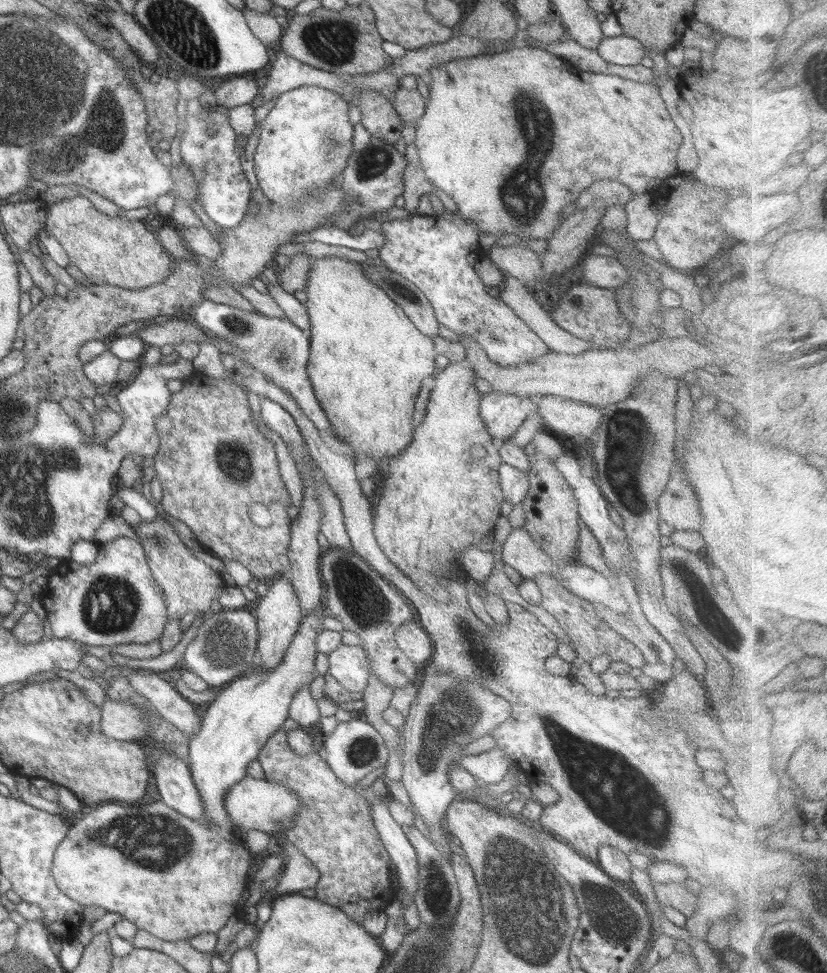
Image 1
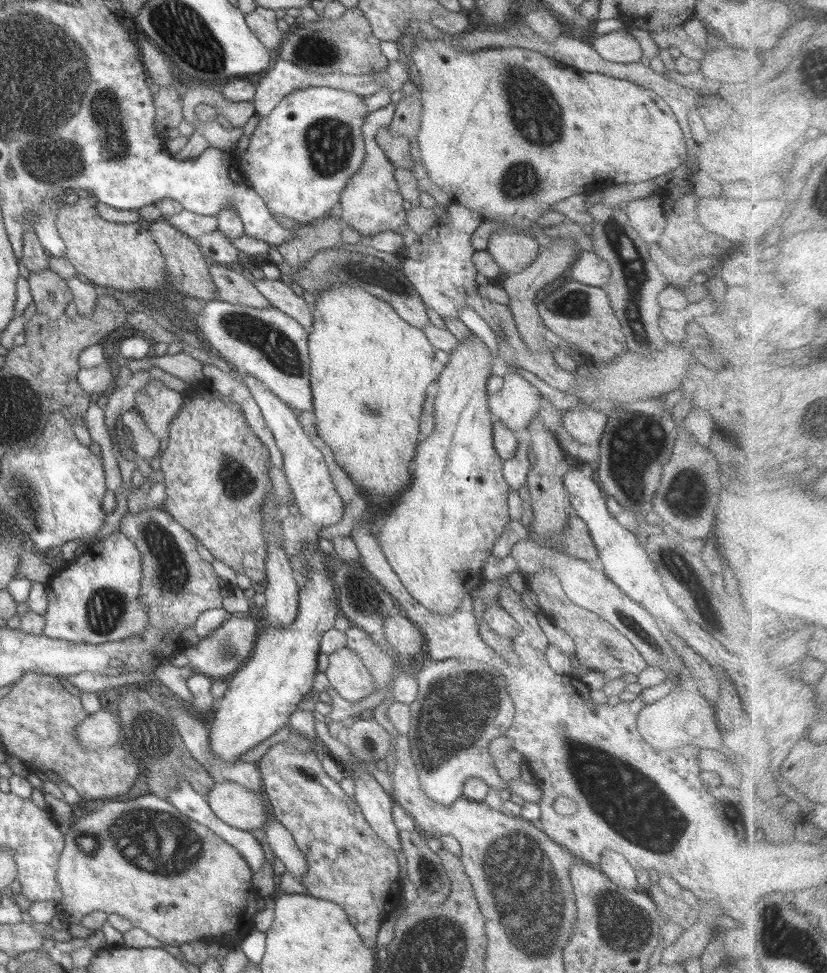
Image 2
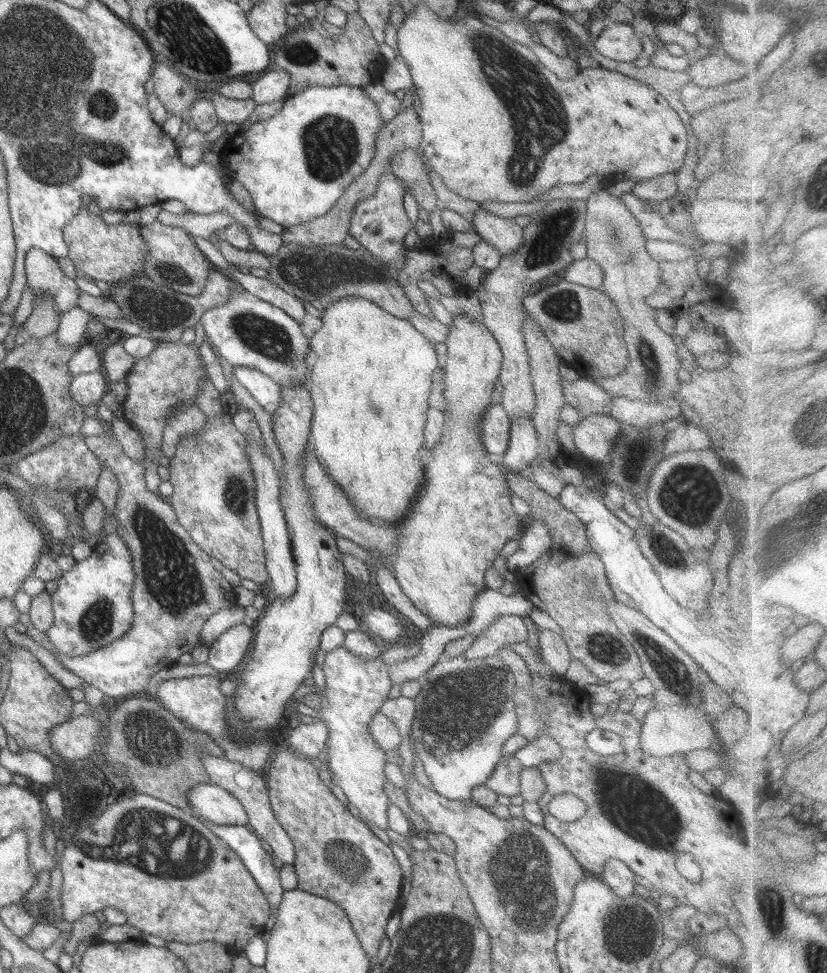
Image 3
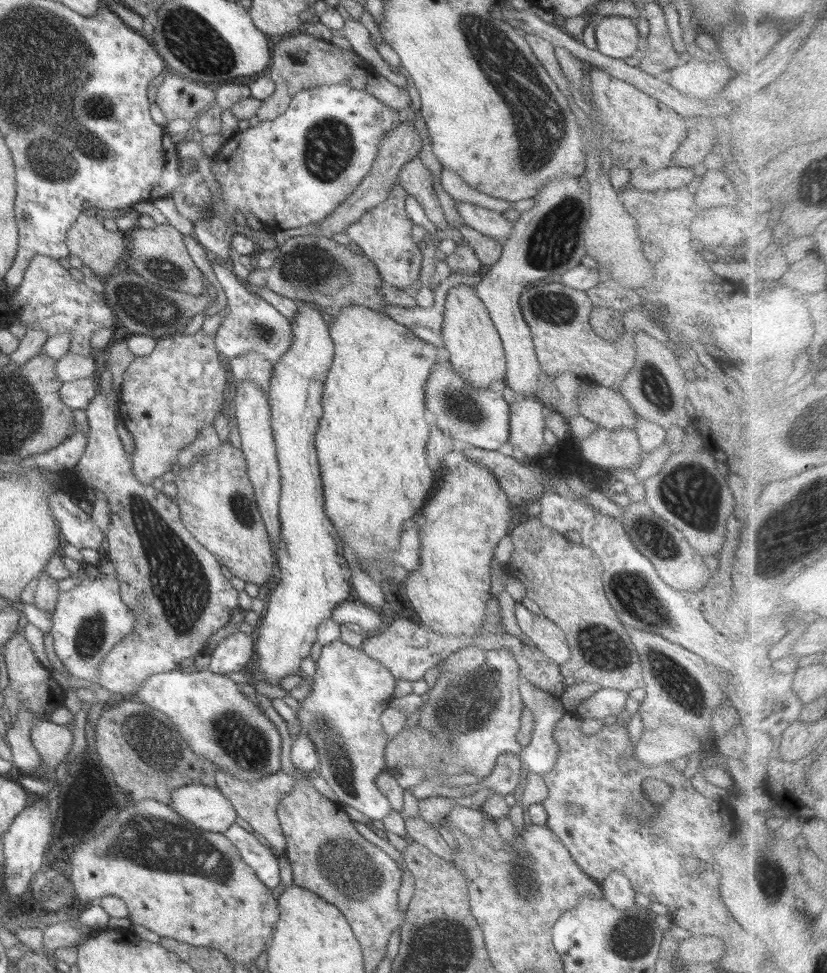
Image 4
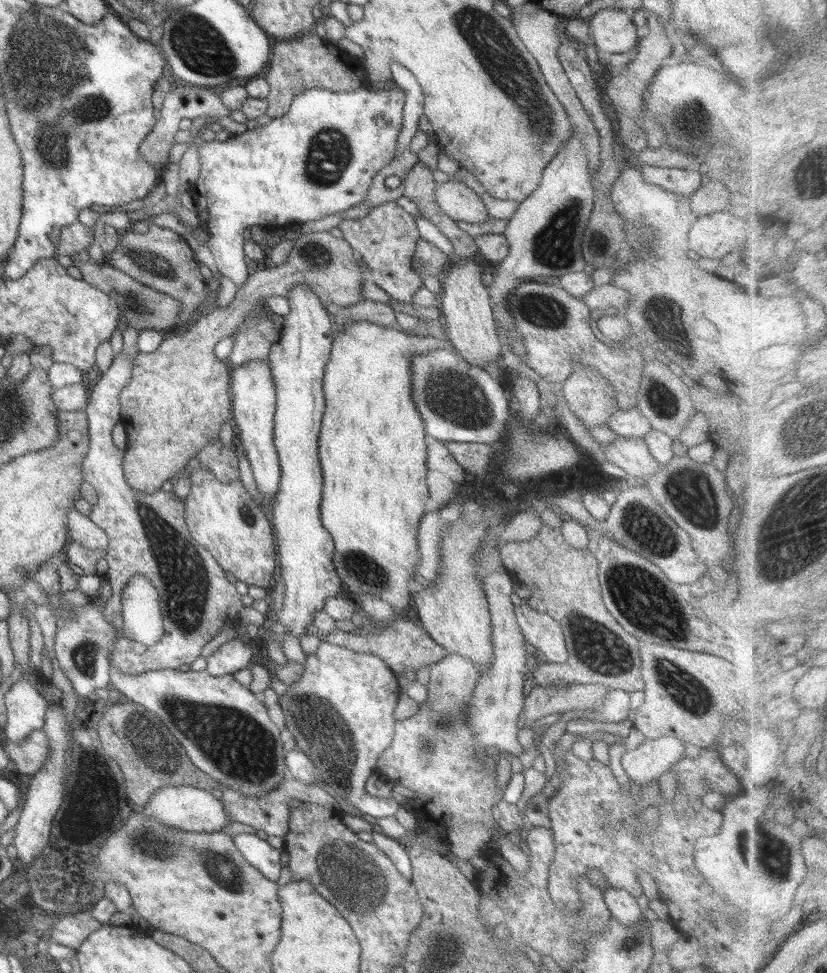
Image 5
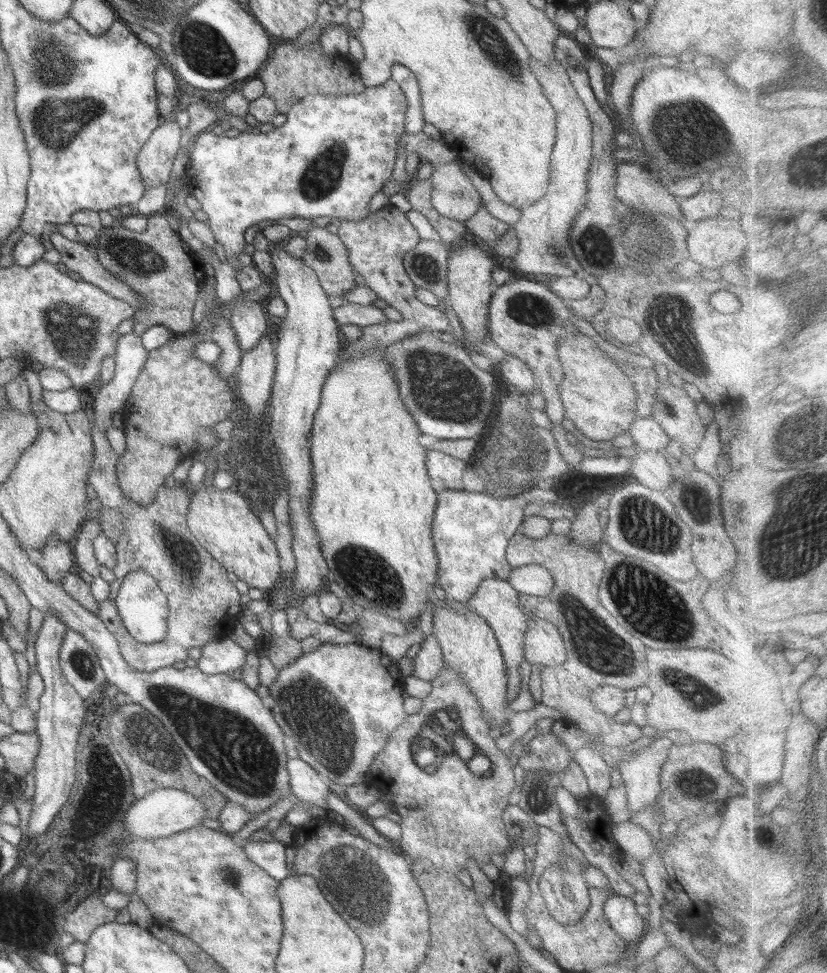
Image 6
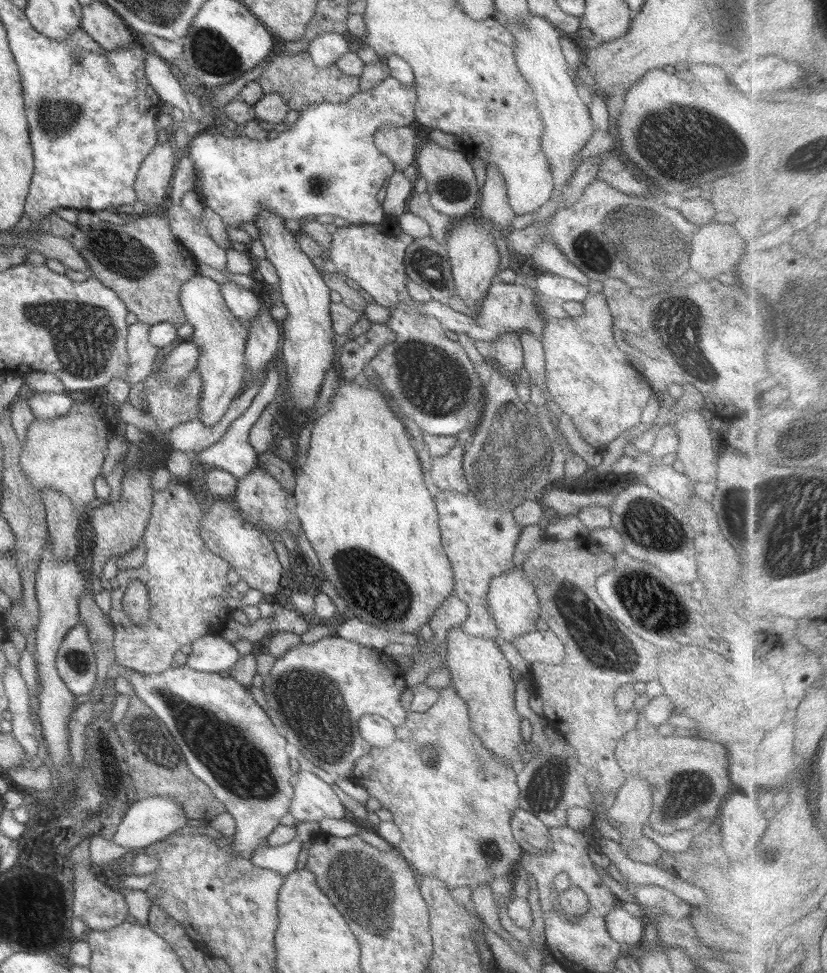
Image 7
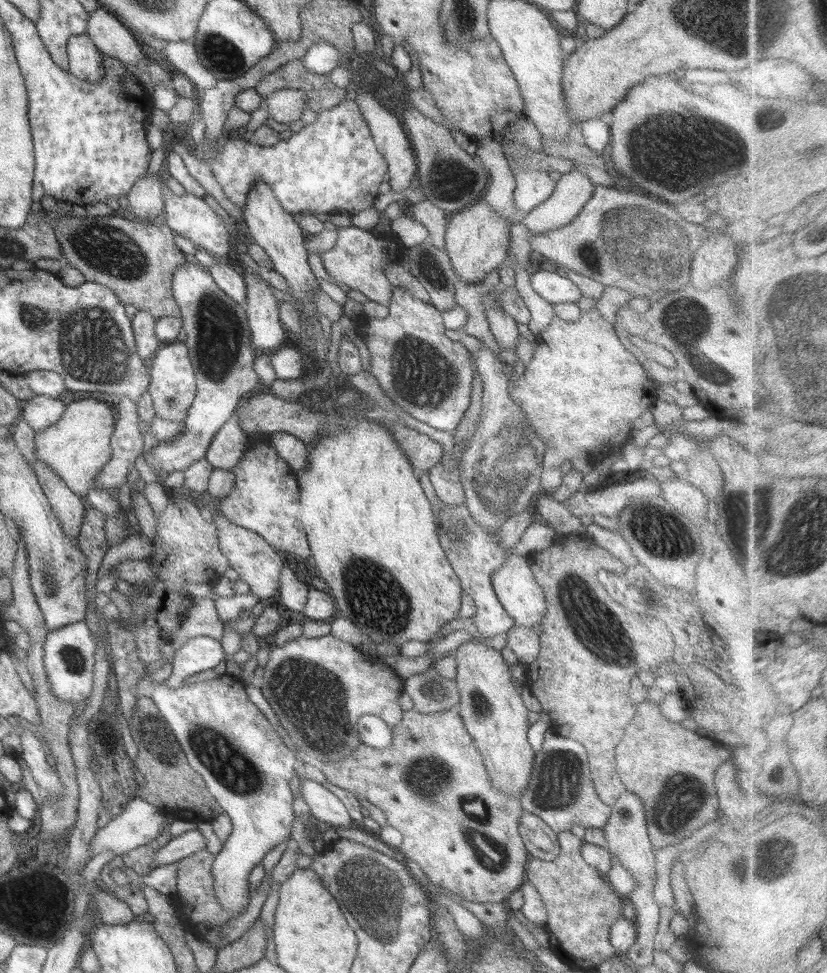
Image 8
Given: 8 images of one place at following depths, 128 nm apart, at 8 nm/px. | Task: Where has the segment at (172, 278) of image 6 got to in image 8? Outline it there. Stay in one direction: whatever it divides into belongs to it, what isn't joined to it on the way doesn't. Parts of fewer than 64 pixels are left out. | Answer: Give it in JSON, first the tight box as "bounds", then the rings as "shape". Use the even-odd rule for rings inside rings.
{"bounds":[53,214,186,320],"shape":[[[62,214],[53,223],[66,266],[78,268],[86,281],[106,286],[115,292],[120,303],[149,313],[156,320],[161,317],[181,319],[181,310],[172,292],[172,276],[180,266],[186,264],[186,256],[174,243],[174,231],[161,218],[150,222],[136,218],[128,220],[116,215],[80,217],[75,214]]]}

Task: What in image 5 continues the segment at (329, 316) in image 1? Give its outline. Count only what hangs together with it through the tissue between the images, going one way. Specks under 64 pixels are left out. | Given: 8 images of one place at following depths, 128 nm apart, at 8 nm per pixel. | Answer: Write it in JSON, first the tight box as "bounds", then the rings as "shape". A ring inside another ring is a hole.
{"bounds":[318,322,444,614],"shape":[[[349,322],[344,329],[337,329],[333,338],[330,361],[326,364],[324,379],[322,379],[323,394],[325,396],[326,410],[322,416],[322,427],[319,435],[318,458],[322,469],[323,488],[320,504],[320,520],[324,528],[332,535],[335,541],[334,566],[346,594],[352,599],[370,593],[388,602],[392,608],[398,608],[401,614],[409,607],[410,595],[414,594],[408,585],[416,572],[416,563],[420,561],[420,552],[416,546],[416,533],[418,533],[418,520],[424,515],[426,500],[428,500],[428,487],[426,486],[427,451],[430,445],[428,435],[425,433],[425,423],[416,410],[412,401],[412,362],[417,355],[424,355],[443,348],[444,343],[432,336],[416,336],[403,331],[398,326],[384,327],[372,322]]]}

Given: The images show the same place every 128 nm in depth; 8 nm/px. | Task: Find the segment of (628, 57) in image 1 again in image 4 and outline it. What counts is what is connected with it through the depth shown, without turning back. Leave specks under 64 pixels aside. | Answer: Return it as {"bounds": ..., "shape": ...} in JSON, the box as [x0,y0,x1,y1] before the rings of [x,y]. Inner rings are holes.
{"bounds":[594,16,640,60],"shape":[[[604,16],[594,19],[594,34],[597,51],[623,60],[634,56],[638,50],[640,34],[636,29],[635,20],[620,16]]]}

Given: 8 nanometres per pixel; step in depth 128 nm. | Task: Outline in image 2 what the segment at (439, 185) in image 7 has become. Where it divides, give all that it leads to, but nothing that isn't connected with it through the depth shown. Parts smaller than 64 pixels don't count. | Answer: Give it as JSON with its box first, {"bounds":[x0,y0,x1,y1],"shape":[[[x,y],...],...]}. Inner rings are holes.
{"bounds":[486,225,541,275],"shape":[[[501,225],[498,230],[490,234],[486,250],[492,255],[494,262],[506,272],[507,275],[518,274],[525,270],[535,261],[537,254],[540,252],[541,246],[539,242],[532,235],[524,232],[514,232],[508,226]]]}

